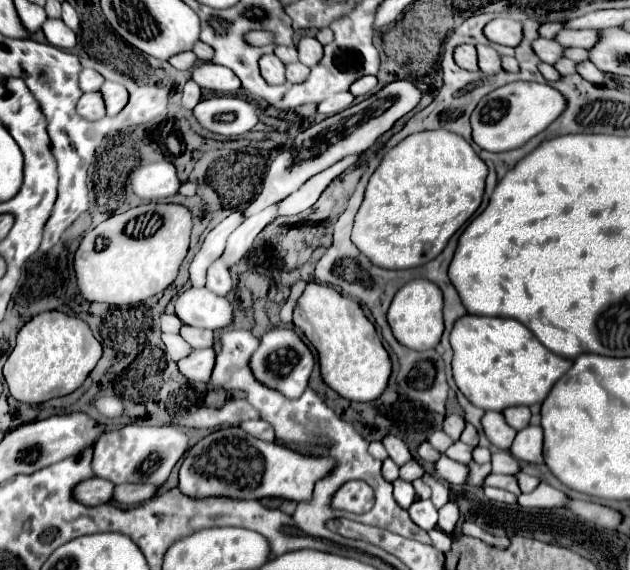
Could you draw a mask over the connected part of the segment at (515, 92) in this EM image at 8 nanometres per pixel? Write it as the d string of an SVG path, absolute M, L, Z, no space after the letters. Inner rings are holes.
M530 81L508 83L482 97L482 101L476 105L470 119L472 139L478 147L494 153L518 149L556 121L562 111L566 111L566 97L558 89Z

